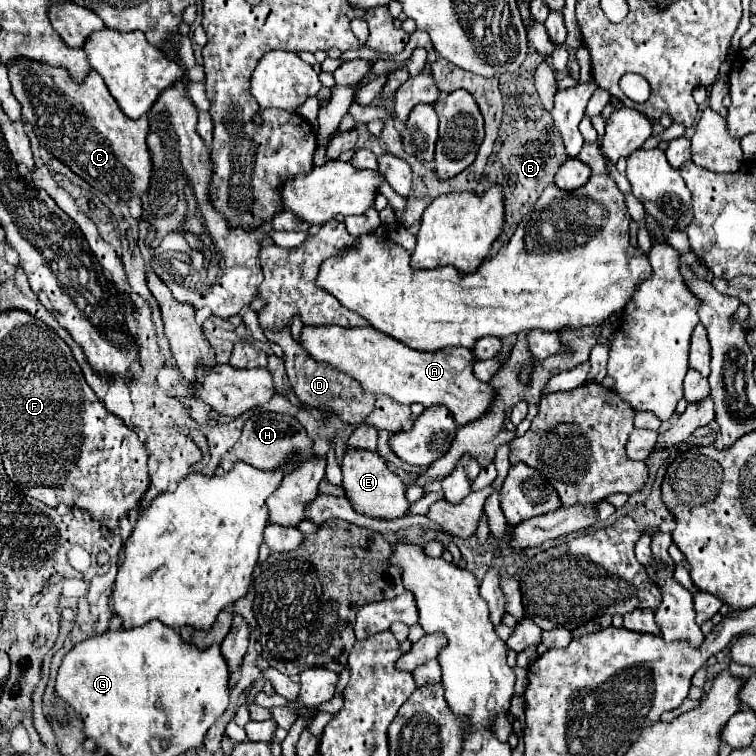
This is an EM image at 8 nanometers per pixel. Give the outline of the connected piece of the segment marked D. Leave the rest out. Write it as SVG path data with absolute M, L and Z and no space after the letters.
M283 327L283 329L277 329L277 331L269 331L265 333L267 339L271 343L277 343L281 349L283 349L283 363L285 363L285 369L287 369L287 377L289 377L289 383L293 387L293 391L297 393L299 401L303 405L309 405L309 407L317 407L317 409L329 409L333 411L341 421L345 423L351 423L351 425L359 425L365 421L365 417L373 411L373 401L375 401L375 395L373 393L367 393L361 389L361 385L345 375L343 371L331 367L331 365L325 365L325 363L319 363L319 361L313 361L305 349L291 337L289 333L289 327Z

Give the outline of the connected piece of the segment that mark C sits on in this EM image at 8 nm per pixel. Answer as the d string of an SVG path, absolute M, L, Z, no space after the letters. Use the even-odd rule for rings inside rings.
M15 61L9 65L15 97L21 99L21 115L33 125L39 143L65 163L93 189L117 195L123 203L149 191L153 159L147 147L149 117L137 121L125 117L99 73L91 71L85 85L73 83L67 69L41 65L37 61Z

